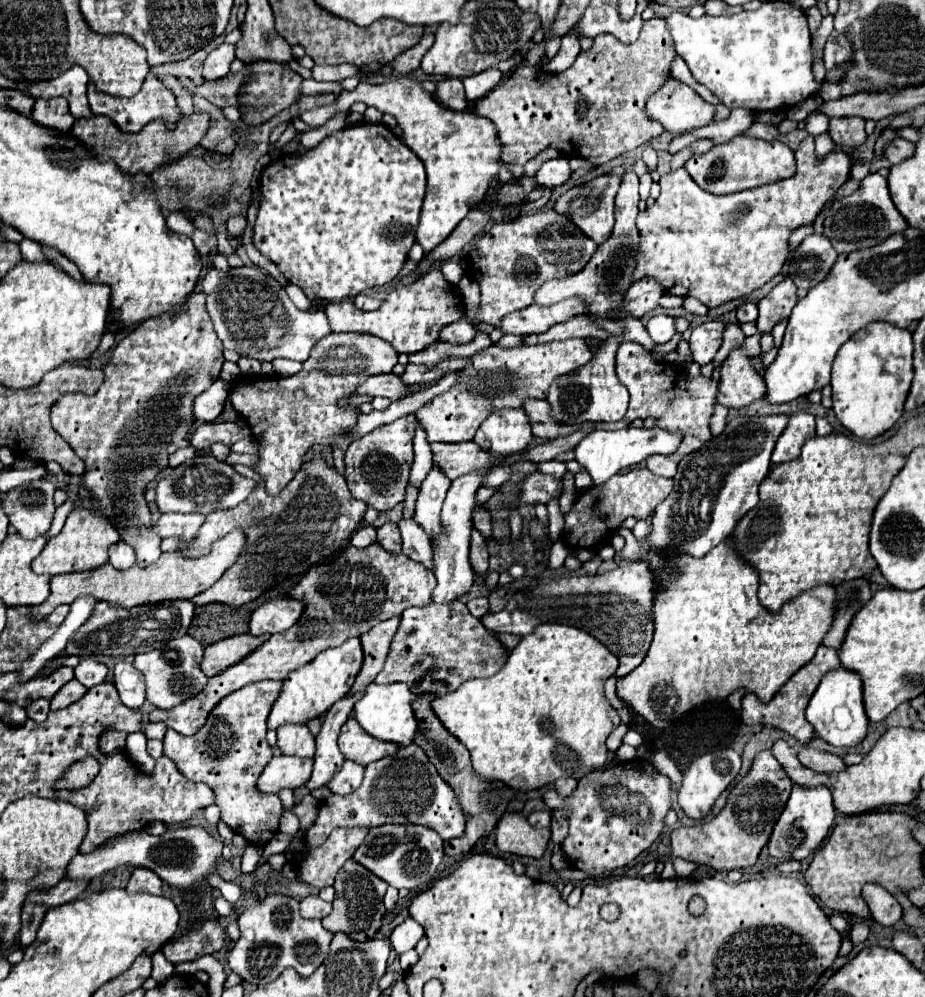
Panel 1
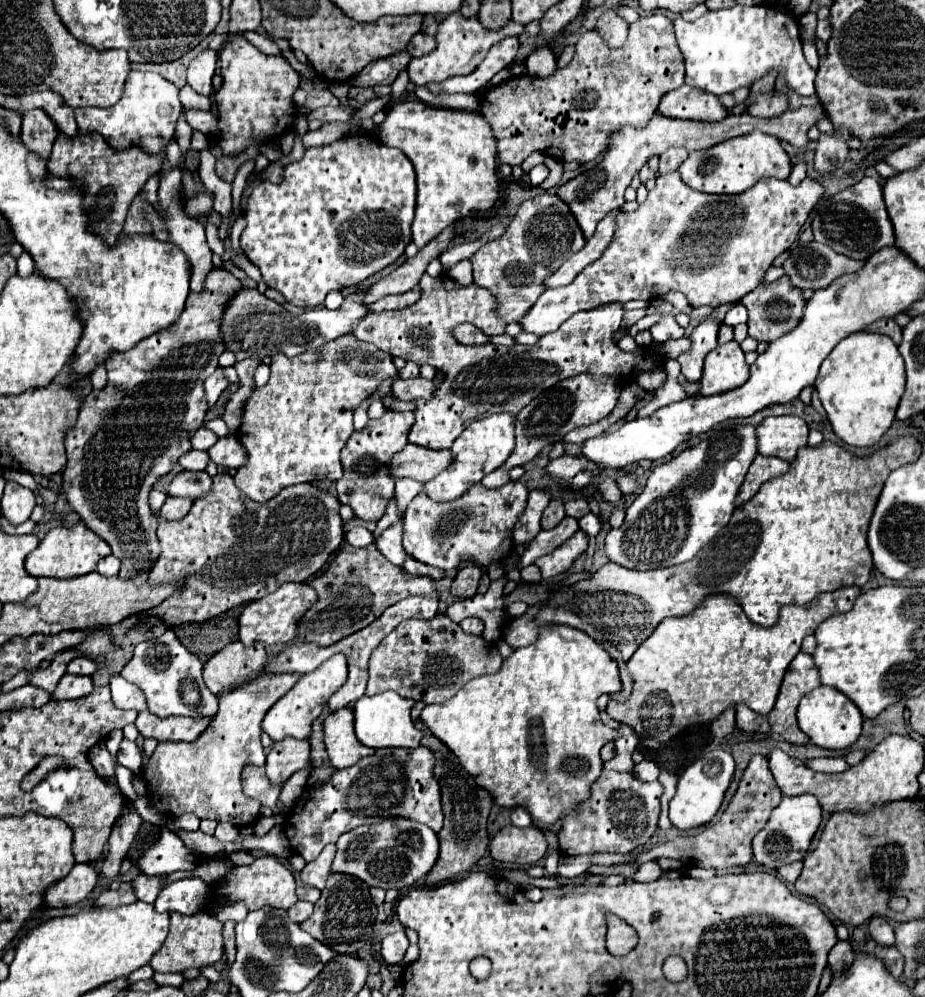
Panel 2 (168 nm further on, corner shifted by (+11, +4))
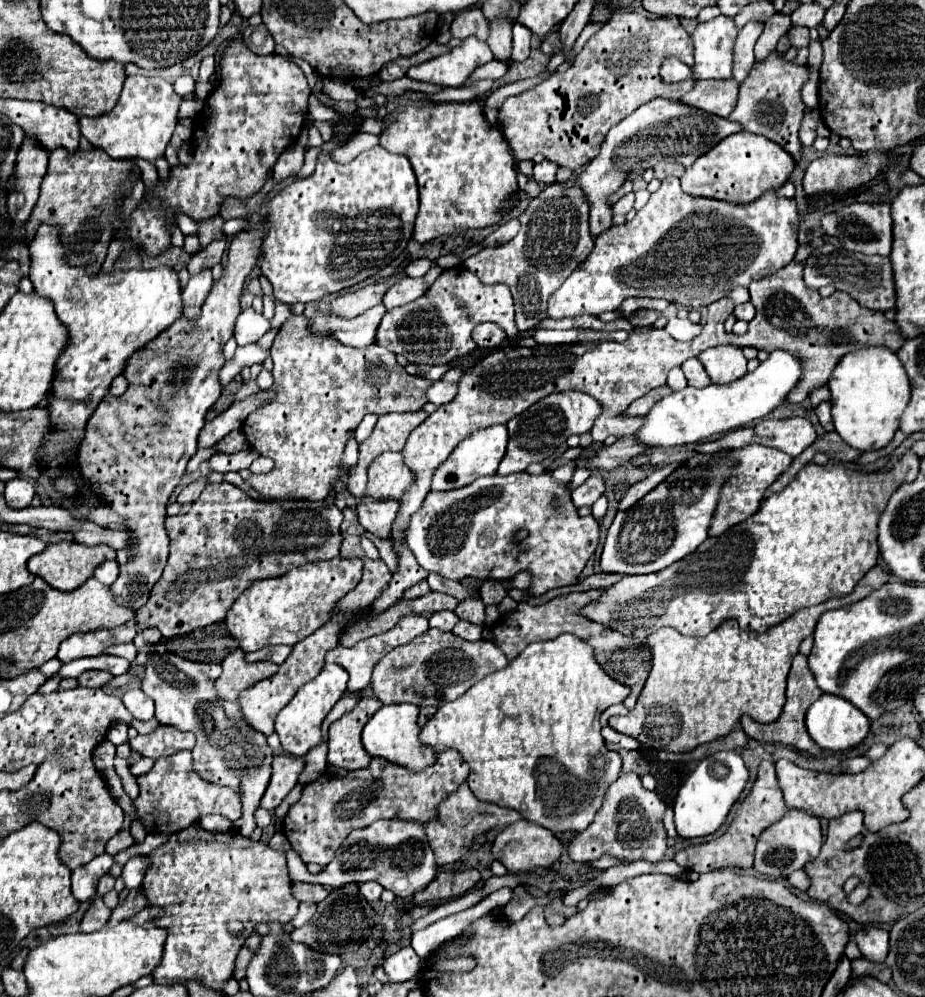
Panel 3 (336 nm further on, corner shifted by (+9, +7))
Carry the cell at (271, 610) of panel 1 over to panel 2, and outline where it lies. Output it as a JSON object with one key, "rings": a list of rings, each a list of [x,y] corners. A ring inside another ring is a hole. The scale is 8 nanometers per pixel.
{"rings":[[[285,583],[273,593],[273,605],[265,603],[263,599],[251,601],[245,611],[239,617],[239,639],[245,641],[245,645],[251,645],[253,641],[263,643],[287,643],[295,637],[297,621],[299,617],[315,603],[317,593],[307,583]]]}

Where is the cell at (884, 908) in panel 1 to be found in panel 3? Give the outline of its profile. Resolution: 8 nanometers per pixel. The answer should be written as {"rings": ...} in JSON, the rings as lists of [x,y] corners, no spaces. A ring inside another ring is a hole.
{"rings":[[[865,926],[855,934],[855,944],[869,962],[883,962],[889,952],[889,932],[877,926]]]}

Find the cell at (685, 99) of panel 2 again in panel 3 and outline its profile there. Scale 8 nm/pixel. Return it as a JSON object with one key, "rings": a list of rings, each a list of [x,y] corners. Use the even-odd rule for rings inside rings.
{"rings":[[[729,78],[727,82],[697,82],[695,88],[681,98],[681,102],[687,102],[689,106],[701,108],[709,114],[727,118],[737,104],[737,90],[739,82],[733,78]]]}

